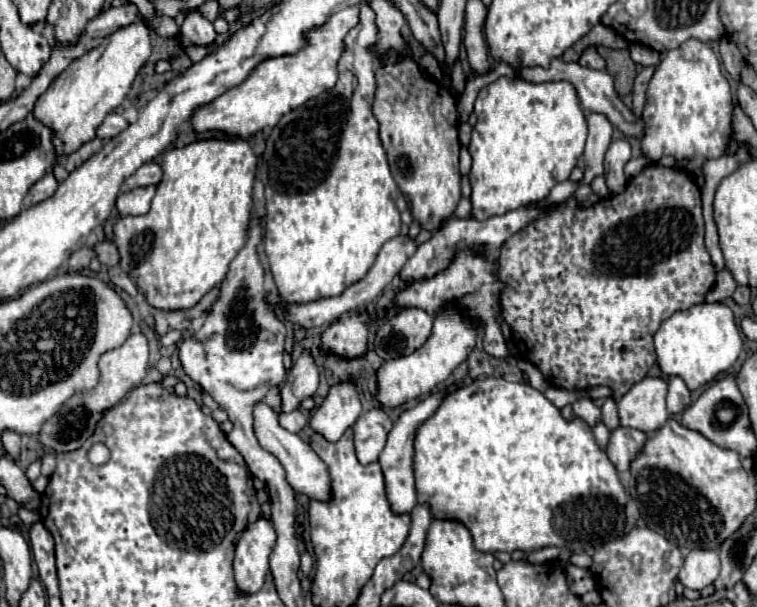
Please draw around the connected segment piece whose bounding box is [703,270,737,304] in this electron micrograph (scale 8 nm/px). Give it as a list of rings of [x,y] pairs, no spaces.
[[[723,270],[723,272],[717,274],[717,282],[715,282],[715,286],[709,290],[709,294],[705,296],[703,302],[707,302],[707,304],[723,302],[725,298],[731,298],[731,296],[733,296],[735,288],[737,288],[737,284],[735,284],[733,276],[729,274],[729,270]]]

